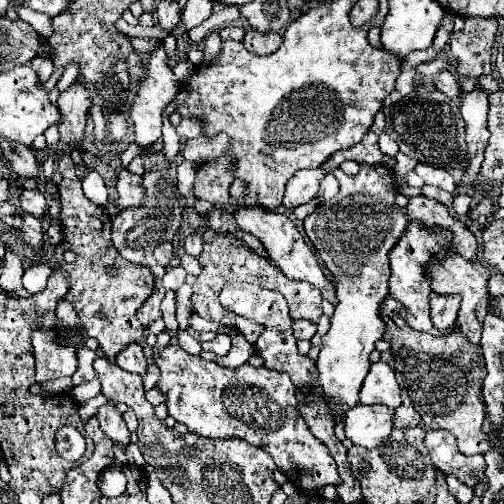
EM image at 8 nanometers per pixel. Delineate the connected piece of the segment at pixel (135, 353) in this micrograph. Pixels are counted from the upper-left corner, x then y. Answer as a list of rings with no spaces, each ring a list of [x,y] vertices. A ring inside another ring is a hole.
[[[130,344],[130,346],[126,346],[126,348],[118,354],[116,364],[118,364],[122,370],[134,372],[134,374],[140,374],[140,376],[146,374],[146,366],[148,366],[140,344]]]

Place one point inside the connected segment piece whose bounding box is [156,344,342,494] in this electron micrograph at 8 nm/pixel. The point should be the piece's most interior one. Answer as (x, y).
(258, 405)

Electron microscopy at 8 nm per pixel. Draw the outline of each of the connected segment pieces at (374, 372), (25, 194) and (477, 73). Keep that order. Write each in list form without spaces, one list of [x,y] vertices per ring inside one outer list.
[[[386,362],[372,364],[362,390],[360,390],[360,404],[384,404],[390,410],[396,410],[402,404],[400,388],[394,376],[394,370]]]
[[[22,190],[20,192],[20,206],[24,212],[32,214],[34,218],[44,218],[48,216],[48,204],[46,204],[46,196],[38,190]]]
[[[464,18],[464,28],[450,36],[450,52],[458,60],[456,76],[480,78],[492,72],[490,58],[494,36],[498,30],[496,18]]]

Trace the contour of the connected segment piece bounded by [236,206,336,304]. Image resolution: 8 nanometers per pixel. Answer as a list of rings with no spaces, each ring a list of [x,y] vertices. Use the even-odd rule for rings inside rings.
[[[242,206],[242,208],[236,210],[236,222],[238,222],[238,226],[244,232],[254,234],[264,244],[264,248],[268,250],[270,260],[282,270],[282,274],[286,274],[286,278],[310,282],[312,286],[316,286],[320,290],[322,298],[326,298],[332,304],[336,304],[336,288],[334,288],[334,282],[326,278],[322,266],[318,264],[316,254],[310,250],[310,246],[304,242],[302,234],[296,230],[296,226],[290,222],[290,218],[286,214],[272,212],[272,210],[264,210],[264,208],[246,208],[246,206]]]

